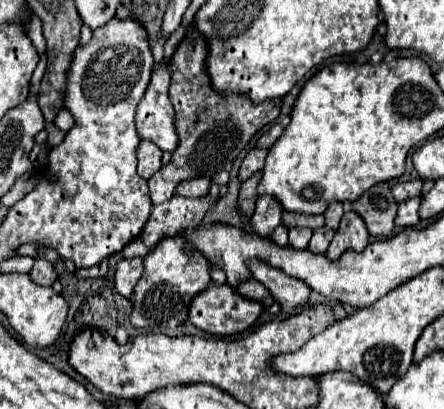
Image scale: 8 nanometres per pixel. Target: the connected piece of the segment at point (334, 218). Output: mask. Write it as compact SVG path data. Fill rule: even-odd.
M333 202L333 204L325 210L325 226L327 226L327 228L337 228L339 222L341 222L341 216L343 216L343 204Z

